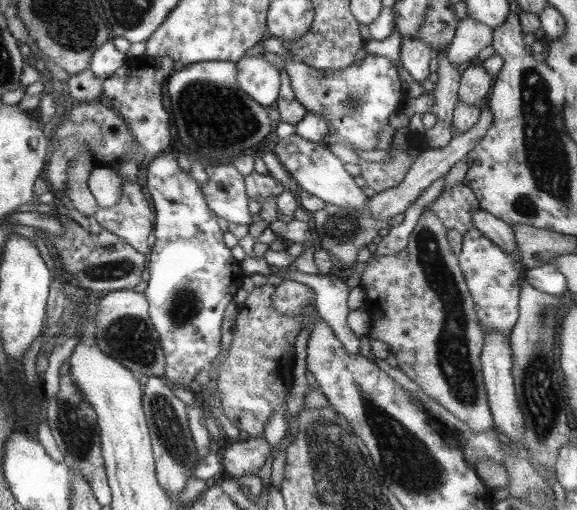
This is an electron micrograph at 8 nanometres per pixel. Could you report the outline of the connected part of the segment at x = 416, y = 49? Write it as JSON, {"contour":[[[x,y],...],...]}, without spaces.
{"contour":[[[403,37],[401,40],[401,62],[403,68],[420,84],[429,76],[431,45],[424,40]]]}

